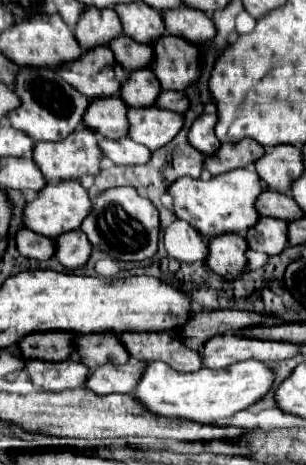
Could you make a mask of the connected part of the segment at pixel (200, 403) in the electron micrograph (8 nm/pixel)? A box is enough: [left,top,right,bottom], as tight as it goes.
[131,360,273,422]

